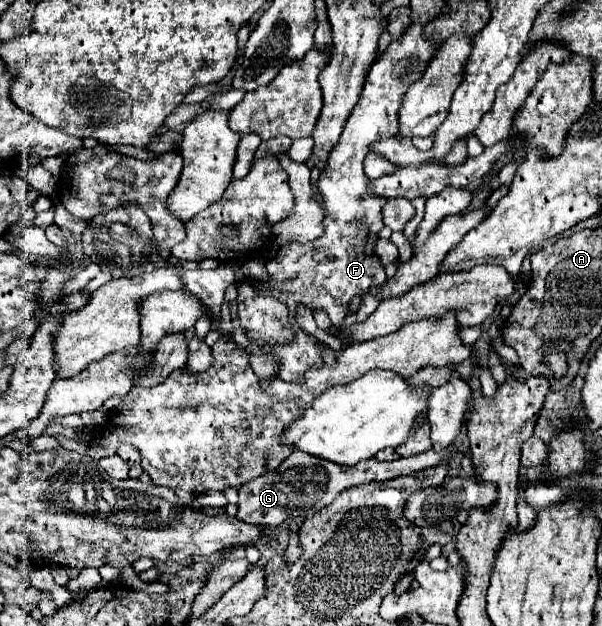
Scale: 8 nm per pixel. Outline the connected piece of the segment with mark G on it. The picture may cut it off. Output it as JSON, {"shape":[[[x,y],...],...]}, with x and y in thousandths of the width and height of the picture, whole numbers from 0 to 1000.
{"shape":[[[719,717],[659,733],[659,736],[626,736],[626,733],[610,733],[600,736],[596,743],[576,749],[570,743],[556,743],[550,736],[523,736],[520,730],[510,730],[507,724],[483,724],[457,752],[437,756],[427,765],[410,768],[397,781],[397,800],[394,800],[394,829],[404,835],[417,839],[447,839],[460,842],[477,829],[487,826],[513,826],[517,819],[527,819],[533,810],[550,804],[560,788],[586,778],[586,775],[603,775],[616,768],[643,768],[656,765],[666,759],[683,759],[709,746],[729,743],[729,736],[749,733],[756,727],[756,717],[736,717],[736,724],[723,724]]]}

